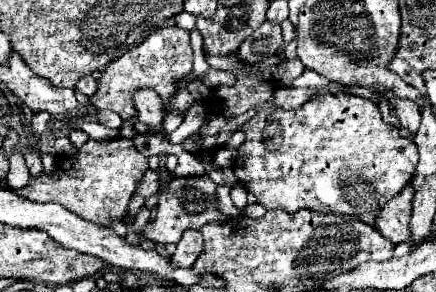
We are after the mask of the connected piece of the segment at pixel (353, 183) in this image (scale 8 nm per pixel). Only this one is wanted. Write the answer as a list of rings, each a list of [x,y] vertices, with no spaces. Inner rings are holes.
[[[205,55],[207,63],[211,67],[229,71],[235,75],[237,83],[233,87],[217,87],[209,93],[209,97],[203,99],[207,107],[217,107],[217,101],[223,103],[222,115],[227,118],[245,113],[249,109],[257,109],[255,117],[249,119],[241,129],[245,131],[245,143],[241,145],[237,159],[235,159],[235,177],[237,181],[257,197],[257,203],[261,203],[265,209],[285,209],[289,213],[295,213],[299,209],[313,209],[317,213],[335,213],[335,215],[355,215],[357,219],[373,225],[377,211],[393,199],[411,179],[419,161],[417,145],[413,139],[403,137],[397,129],[387,125],[381,119],[379,109],[369,101],[361,97],[351,97],[345,93],[325,93],[317,99],[311,99],[309,103],[301,105],[299,109],[285,111],[273,103],[273,91],[277,89],[275,83],[265,81],[261,71],[257,75],[249,75],[245,69],[253,67],[237,55],[225,55],[225,57],[211,57]]]

